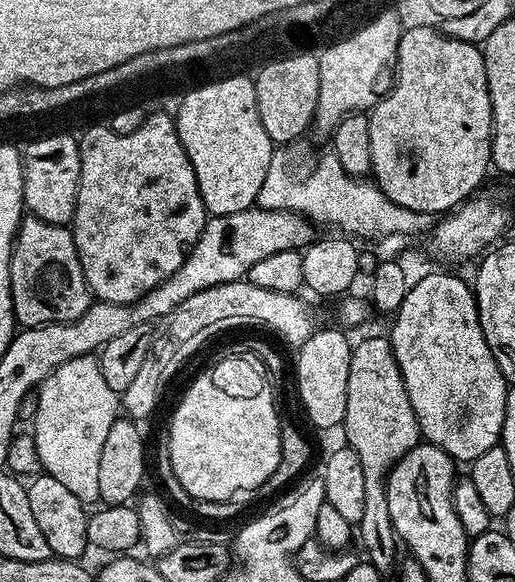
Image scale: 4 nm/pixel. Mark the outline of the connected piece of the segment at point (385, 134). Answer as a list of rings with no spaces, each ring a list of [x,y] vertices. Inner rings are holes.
[[[409,28],[401,33],[399,50],[397,51],[397,71],[390,92],[378,102],[369,116],[371,126],[371,169],[372,179],[381,192],[391,201],[405,206],[410,210],[431,212],[434,214],[448,214],[457,205],[464,204],[482,187],[485,175],[491,172],[493,155],[491,154],[491,142],[493,141],[493,111],[491,110],[491,94],[487,86],[487,70],[485,69],[485,53],[478,45],[459,42],[455,38],[446,36],[444,32],[433,28]]]

